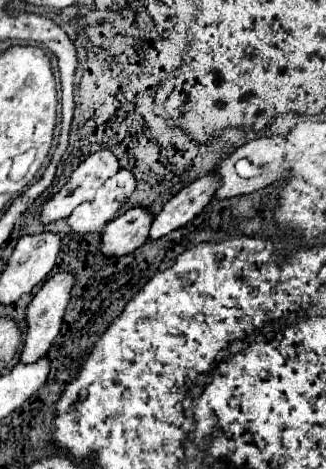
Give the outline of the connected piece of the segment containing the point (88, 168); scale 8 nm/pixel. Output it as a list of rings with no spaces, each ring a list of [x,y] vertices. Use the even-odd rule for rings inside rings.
[[[97,151],[89,155],[69,177],[69,181],[43,205],[41,223],[49,225],[53,221],[65,219],[71,211],[93,199],[95,191],[119,171],[117,157],[111,151]]]

